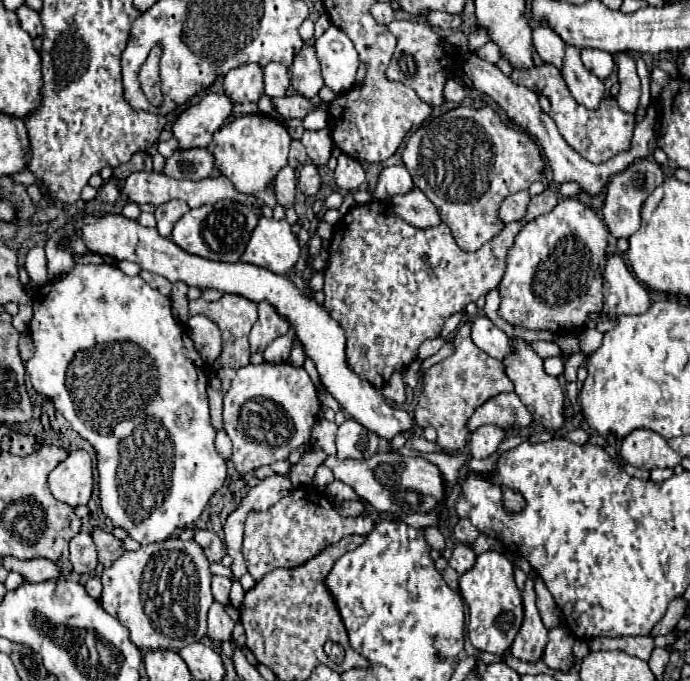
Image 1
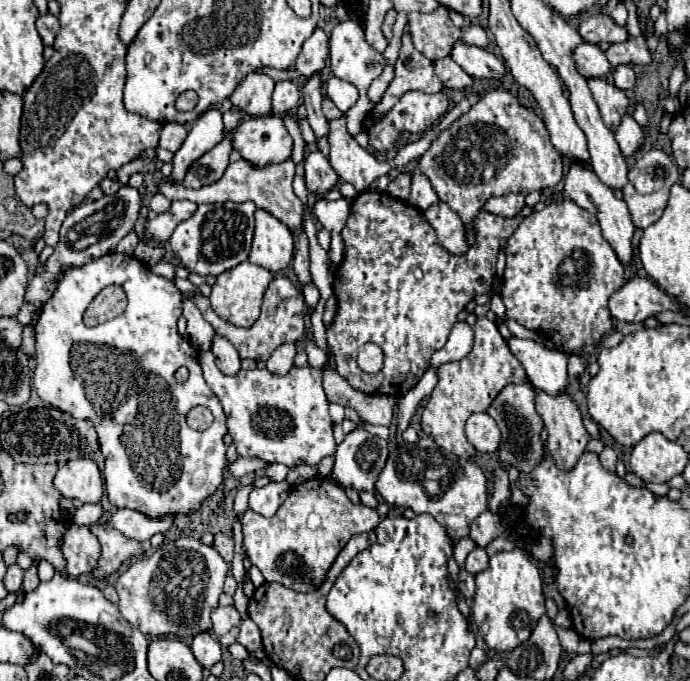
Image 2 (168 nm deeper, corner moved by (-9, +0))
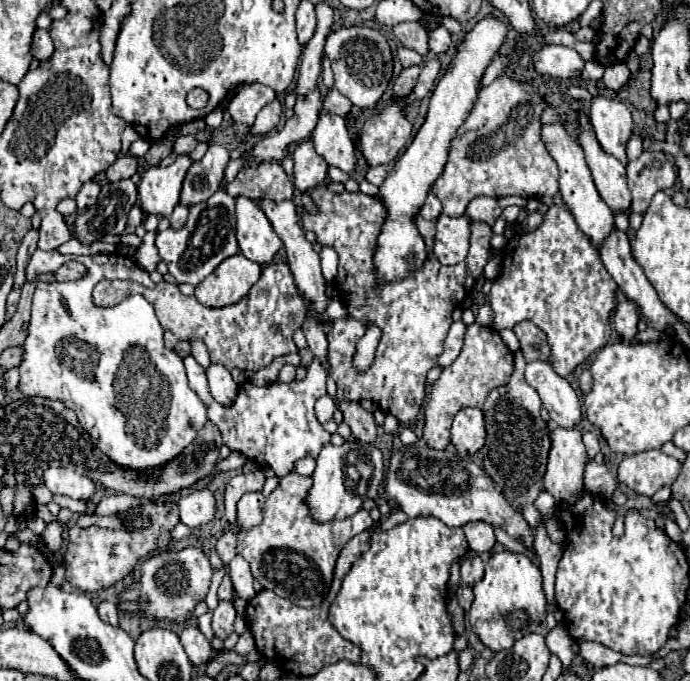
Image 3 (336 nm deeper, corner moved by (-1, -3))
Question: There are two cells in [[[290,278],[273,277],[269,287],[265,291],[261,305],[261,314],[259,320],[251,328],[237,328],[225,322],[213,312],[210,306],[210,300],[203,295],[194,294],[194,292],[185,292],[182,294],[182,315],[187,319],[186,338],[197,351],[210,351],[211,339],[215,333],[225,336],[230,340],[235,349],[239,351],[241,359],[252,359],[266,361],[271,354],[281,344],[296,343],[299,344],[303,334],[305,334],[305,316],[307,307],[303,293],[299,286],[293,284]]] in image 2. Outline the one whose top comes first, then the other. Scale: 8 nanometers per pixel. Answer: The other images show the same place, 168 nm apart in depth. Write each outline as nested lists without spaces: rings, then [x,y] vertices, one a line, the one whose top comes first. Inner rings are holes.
[[[273,277],[271,279],[262,300],[260,318],[254,326],[247,329],[237,328],[230,325],[230,322],[225,322],[225,320],[219,318],[213,312],[208,297],[195,294],[194,301],[203,318],[214,328],[215,333],[230,340],[235,349],[239,351],[241,359],[249,358],[256,361],[266,361],[281,344],[299,344],[303,334],[305,334],[305,316],[307,313],[305,299],[299,286],[294,285],[289,279],[287,277]]]
[[[194,292],[182,294],[182,315],[187,319],[186,338],[197,351],[210,351],[215,330],[203,318],[194,301]]]

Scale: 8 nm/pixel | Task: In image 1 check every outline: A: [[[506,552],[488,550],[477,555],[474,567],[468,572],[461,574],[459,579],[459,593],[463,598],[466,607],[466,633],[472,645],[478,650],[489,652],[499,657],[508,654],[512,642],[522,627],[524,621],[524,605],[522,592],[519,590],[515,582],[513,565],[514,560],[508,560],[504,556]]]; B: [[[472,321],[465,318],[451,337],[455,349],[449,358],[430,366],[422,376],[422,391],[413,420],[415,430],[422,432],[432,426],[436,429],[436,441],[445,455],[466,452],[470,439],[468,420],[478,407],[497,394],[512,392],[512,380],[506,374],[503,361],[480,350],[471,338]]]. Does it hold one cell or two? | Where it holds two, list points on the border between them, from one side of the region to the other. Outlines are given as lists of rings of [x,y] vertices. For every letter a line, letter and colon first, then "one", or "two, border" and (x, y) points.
A: one
B: one

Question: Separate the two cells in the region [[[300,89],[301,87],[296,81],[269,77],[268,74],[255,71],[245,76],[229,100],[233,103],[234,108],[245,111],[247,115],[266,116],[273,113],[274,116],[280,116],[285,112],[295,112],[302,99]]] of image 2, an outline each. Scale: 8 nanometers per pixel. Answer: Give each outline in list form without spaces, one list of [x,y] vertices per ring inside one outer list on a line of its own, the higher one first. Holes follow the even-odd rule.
[[[259,71],[251,72],[237,85],[229,100],[234,108],[251,116],[266,116],[271,113],[272,95],[277,78]]]
[[[277,78],[273,89],[271,113],[280,116],[285,112],[295,112],[302,99],[300,89],[296,81]]]

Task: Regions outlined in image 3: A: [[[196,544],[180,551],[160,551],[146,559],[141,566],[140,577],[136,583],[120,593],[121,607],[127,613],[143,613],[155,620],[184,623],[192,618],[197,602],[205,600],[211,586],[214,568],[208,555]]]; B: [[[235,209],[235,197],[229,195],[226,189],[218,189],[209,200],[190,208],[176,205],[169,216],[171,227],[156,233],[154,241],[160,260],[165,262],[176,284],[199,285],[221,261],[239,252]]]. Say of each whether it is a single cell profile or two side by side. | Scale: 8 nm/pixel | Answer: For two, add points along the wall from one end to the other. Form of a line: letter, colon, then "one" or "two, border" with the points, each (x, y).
A: one
B: two, border (189, 208), (184, 224), (179, 229), (170, 228)

